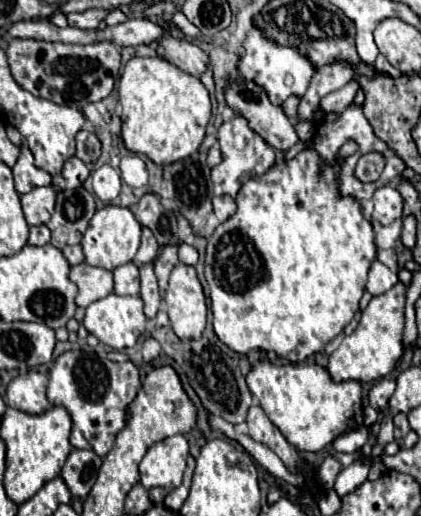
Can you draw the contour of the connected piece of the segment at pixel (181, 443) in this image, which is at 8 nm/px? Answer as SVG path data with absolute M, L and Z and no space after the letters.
M182 434L156 442L142 458L140 484L148 490L154 486L166 490L178 488L182 484L188 454L188 440Z

